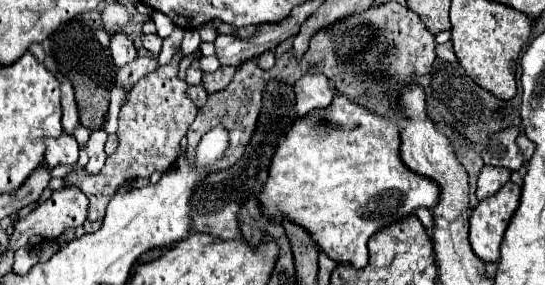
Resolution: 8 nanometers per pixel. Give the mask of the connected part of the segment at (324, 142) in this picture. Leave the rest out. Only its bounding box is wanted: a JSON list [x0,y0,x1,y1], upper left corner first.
[259,93,439,269]

